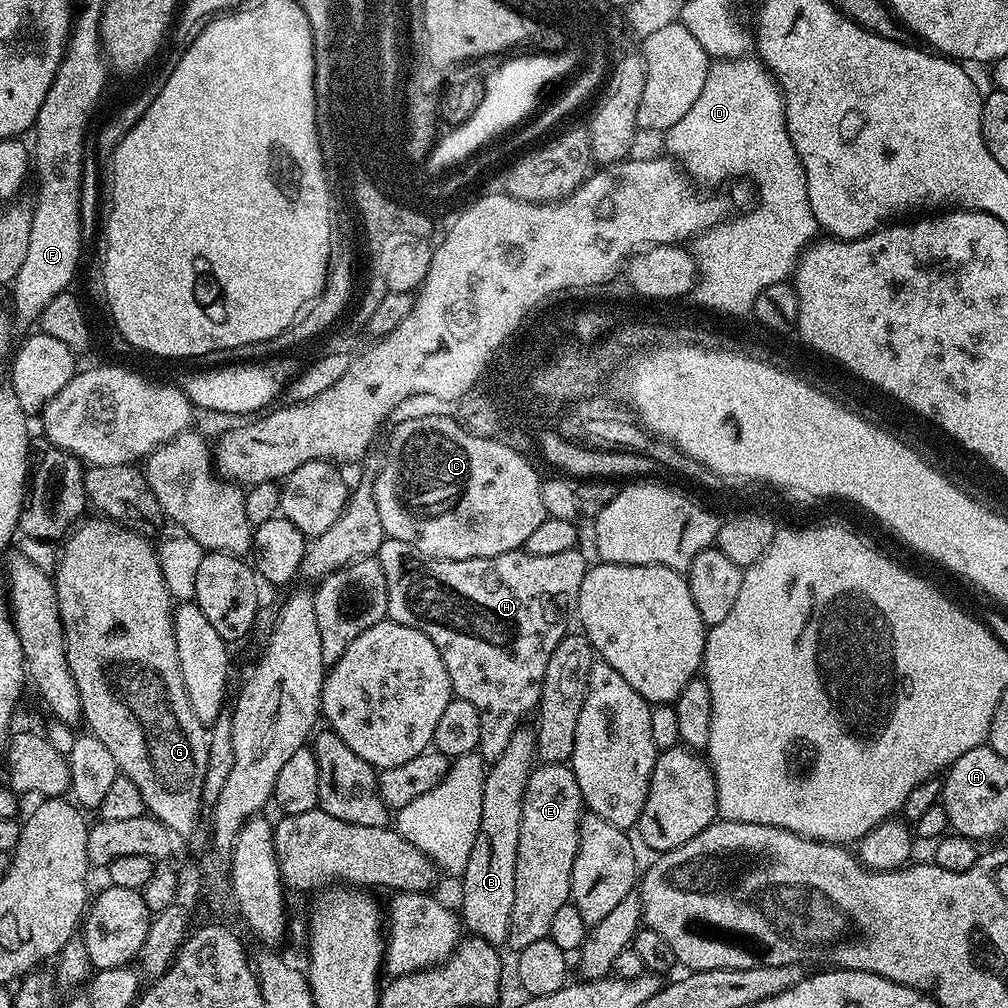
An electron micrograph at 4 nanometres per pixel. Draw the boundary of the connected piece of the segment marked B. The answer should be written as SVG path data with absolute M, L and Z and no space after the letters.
M521 726L517 728L516 733L510 738L510 742L506 742L506 750L502 750L502 754L497 760L491 761L490 767L484 774L484 785L482 786L482 822L478 826L478 838L474 838L474 850L470 850L470 862L466 862L466 870L460 884L460 904L464 907L462 911L462 924L465 929L473 937L484 939L486 942L500 946L505 943L510 934L510 914L514 911L514 866L518 866L518 830L522 830L522 798L526 794L526 786L528 779L532 773L534 765L538 760L538 749L536 746L536 734L531 727Z

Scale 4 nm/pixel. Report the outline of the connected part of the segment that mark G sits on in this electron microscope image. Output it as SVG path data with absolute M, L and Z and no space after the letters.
M111 518L88 519L81 519L68 533L54 569L66 658L82 698L82 720L85 725L88 723L87 731L110 750L122 775L138 786L145 809L161 820L169 832L177 837L188 836L200 824L209 733L206 725L198 722L182 682L172 625L174 601L162 574L160 554L154 544L152 548L149 537Z

